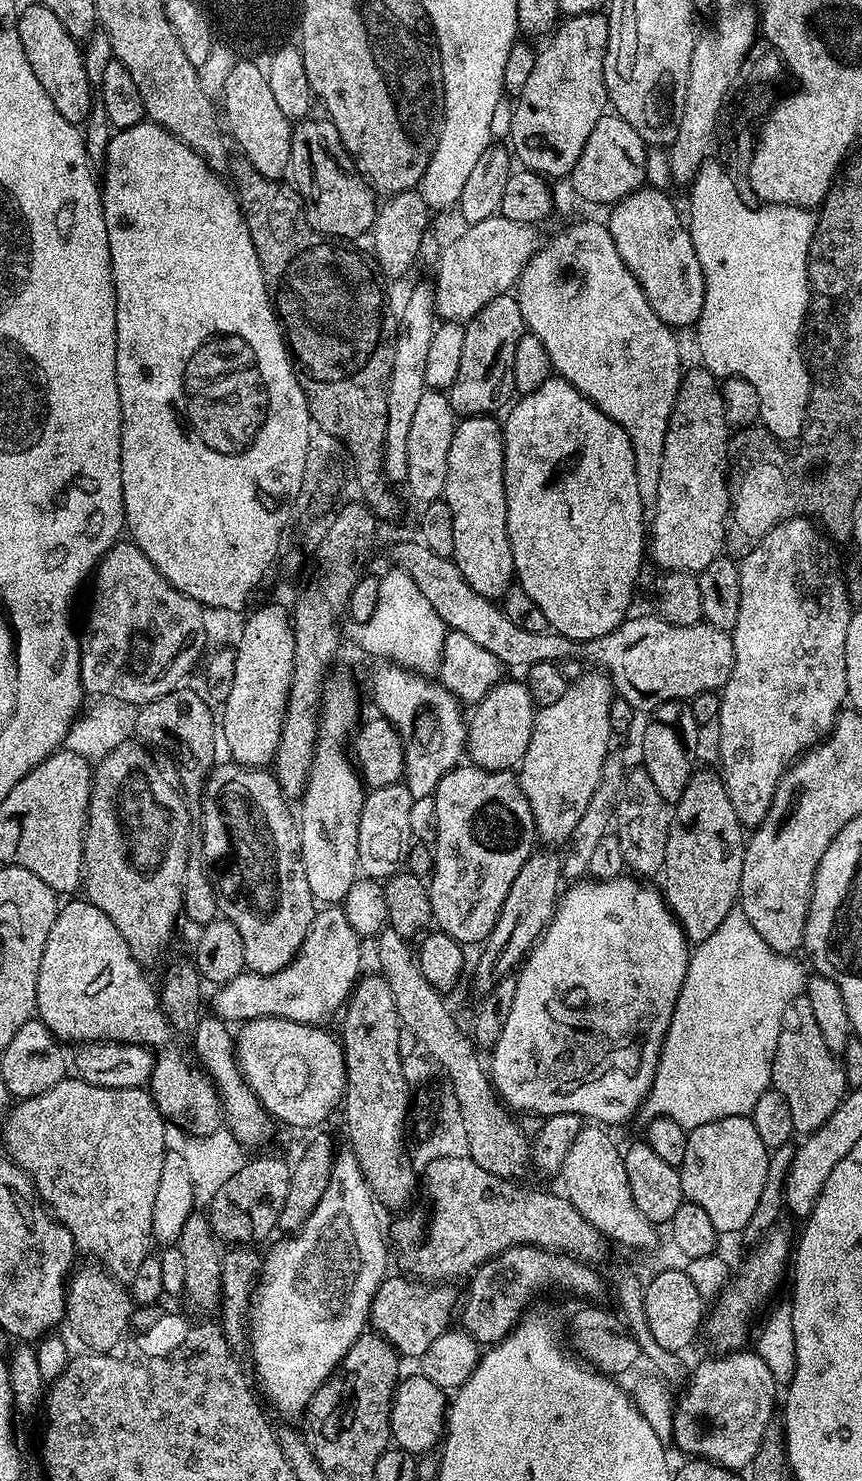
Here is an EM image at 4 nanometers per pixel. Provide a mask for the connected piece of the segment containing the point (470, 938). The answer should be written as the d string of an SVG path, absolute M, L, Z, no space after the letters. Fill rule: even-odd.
M468 762L463 766L457 766L441 778L438 782L434 793L434 801L436 800L436 873L433 874L432 880L427 881L428 897L430 898L430 906L432 907L432 919L435 927L441 932L445 932L450 938L457 940L461 946L469 946L468 944L479 945L488 939L488 935L494 930L498 914L502 910L502 902L506 902L506 894L510 894L510 885L514 883L514 878L518 875L518 870L522 870L522 866L528 857L533 855L534 848L532 843L537 843L536 823L534 822L534 814L530 810L530 802L522 794L519 779L511 771L506 772L488 772L485 768L478 768L475 764Z

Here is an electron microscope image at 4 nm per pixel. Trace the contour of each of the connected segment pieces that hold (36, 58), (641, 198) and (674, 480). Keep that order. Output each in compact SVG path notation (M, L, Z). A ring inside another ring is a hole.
M36 2L33 8L28 8L19 13L16 21L18 34L22 42L22 50L30 62L30 70L34 70L34 78L42 82L42 90L50 94L50 102L66 118L66 122L77 126L83 125L92 115L94 96L90 91L90 85L86 78L86 66L81 45L69 34L66 26L58 22L56 15L44 5Z
M645 186L636 189L624 200L611 205L612 212L606 217L608 232L614 238L614 246L618 246L618 254L622 262L634 274L634 278L642 286L654 314L662 318L662 322L673 329L681 330L695 325L702 314L704 301L704 275L698 262L698 254L694 248L692 236L682 223L682 212L676 209L676 204L667 196L668 192L659 188Z
M697 366L683 373L662 450L662 474L658 474L656 513L650 516L650 556L668 572L699 574L720 557L726 548L728 502L728 441L730 427L724 417L721 381L708 368Z

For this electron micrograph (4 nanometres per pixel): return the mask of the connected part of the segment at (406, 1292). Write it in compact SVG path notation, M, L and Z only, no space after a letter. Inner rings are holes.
M389 1275L380 1283L372 1299L370 1324L383 1336L401 1357L419 1358L430 1350L439 1336L449 1331L452 1311L457 1311L456 1292L444 1282L425 1282L420 1278L407 1280L404 1276Z

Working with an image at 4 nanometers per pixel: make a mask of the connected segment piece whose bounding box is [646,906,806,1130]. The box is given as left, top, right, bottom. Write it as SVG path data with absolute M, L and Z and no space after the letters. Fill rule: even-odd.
M738 906L732 908L730 914L726 914L726 918L722 918L722 926L718 926L718 930L714 930L714 934L710 934L710 938L706 938L701 944L695 945L691 949L686 978L682 982L682 990L678 994L678 1002L674 1006L674 1014L670 1018L668 1032L664 1035L664 1045L660 1047L660 1060L656 1064L652 1088L646 1097L646 1109L648 1108L647 1115L649 1117L669 1116L674 1118L674 1122L678 1122L689 1130L702 1126L706 1122L714 1122L718 1118L751 1117L754 1102L758 1102L758 1098L762 1098L762 1094L769 1091L772 1082L772 1063L774 1054L778 1050L778 1034L782 1026L782 1014L786 1010L786 1006L790 1006L790 1002L801 995L806 988L806 971L804 972L803 966L795 960L796 958L795 955L776 952L770 946L766 946L762 934L758 934L758 930L754 930L754 926L750 926L750 918L746 918L746 914Z

